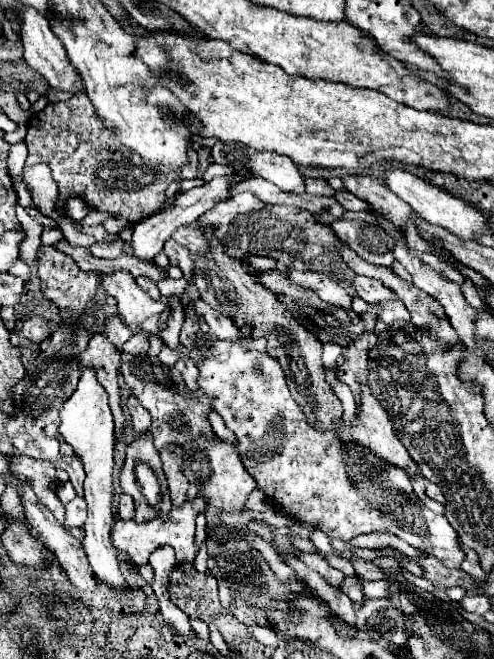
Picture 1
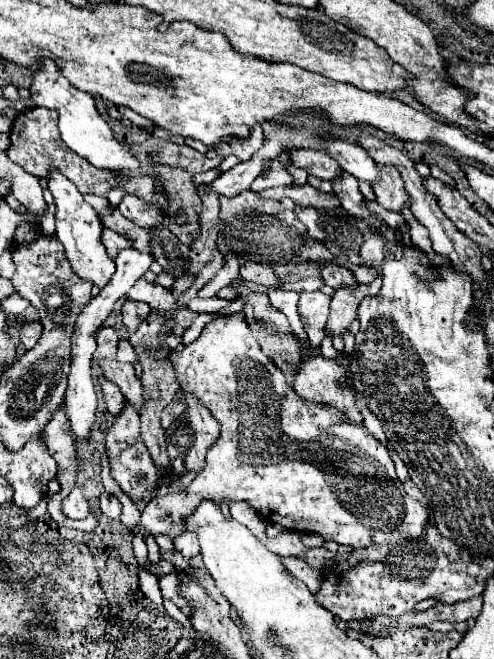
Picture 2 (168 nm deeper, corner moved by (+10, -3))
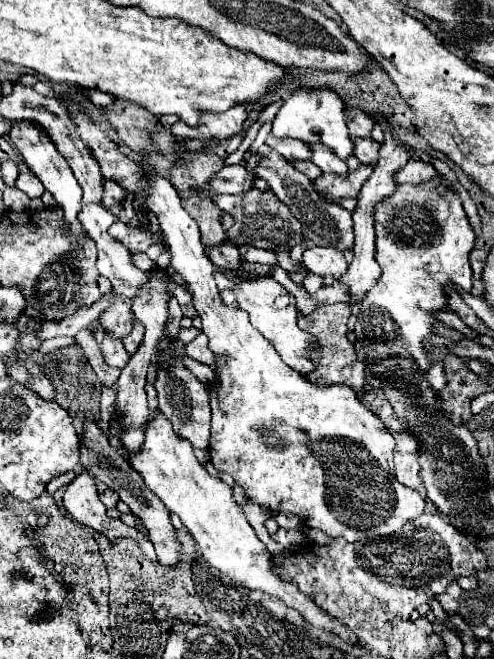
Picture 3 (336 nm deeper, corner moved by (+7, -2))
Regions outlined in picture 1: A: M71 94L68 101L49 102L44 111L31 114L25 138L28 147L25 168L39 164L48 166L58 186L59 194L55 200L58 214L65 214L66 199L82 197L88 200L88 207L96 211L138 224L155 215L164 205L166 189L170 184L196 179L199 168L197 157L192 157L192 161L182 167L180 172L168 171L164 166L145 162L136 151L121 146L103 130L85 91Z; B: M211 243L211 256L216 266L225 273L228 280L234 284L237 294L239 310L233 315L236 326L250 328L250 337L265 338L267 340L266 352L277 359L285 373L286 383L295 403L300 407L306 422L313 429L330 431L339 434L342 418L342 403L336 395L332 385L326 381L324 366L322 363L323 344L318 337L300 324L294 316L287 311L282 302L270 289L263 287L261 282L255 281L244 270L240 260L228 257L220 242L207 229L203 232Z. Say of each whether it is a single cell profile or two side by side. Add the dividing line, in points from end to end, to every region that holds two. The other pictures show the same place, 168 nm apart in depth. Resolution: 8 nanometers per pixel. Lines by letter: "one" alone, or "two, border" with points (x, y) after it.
A: one
B: one

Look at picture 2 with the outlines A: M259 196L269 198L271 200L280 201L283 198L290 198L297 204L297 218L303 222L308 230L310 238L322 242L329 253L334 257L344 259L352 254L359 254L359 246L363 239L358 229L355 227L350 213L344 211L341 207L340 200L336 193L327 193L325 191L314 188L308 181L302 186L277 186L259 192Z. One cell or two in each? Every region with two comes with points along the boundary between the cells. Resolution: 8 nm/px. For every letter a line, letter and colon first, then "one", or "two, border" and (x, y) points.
A: two, border (340, 207), (318, 209), (312, 206), (301, 206), (298, 208)

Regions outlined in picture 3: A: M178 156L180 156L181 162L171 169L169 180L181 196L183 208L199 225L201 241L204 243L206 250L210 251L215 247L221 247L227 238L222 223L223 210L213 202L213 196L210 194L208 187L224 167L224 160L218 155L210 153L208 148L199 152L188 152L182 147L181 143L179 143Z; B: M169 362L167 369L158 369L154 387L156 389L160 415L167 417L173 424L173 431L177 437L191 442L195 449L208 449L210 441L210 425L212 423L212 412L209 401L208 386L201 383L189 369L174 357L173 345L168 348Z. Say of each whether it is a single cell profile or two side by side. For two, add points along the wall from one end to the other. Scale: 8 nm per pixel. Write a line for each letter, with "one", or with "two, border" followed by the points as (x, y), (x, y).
A: one
B: one

